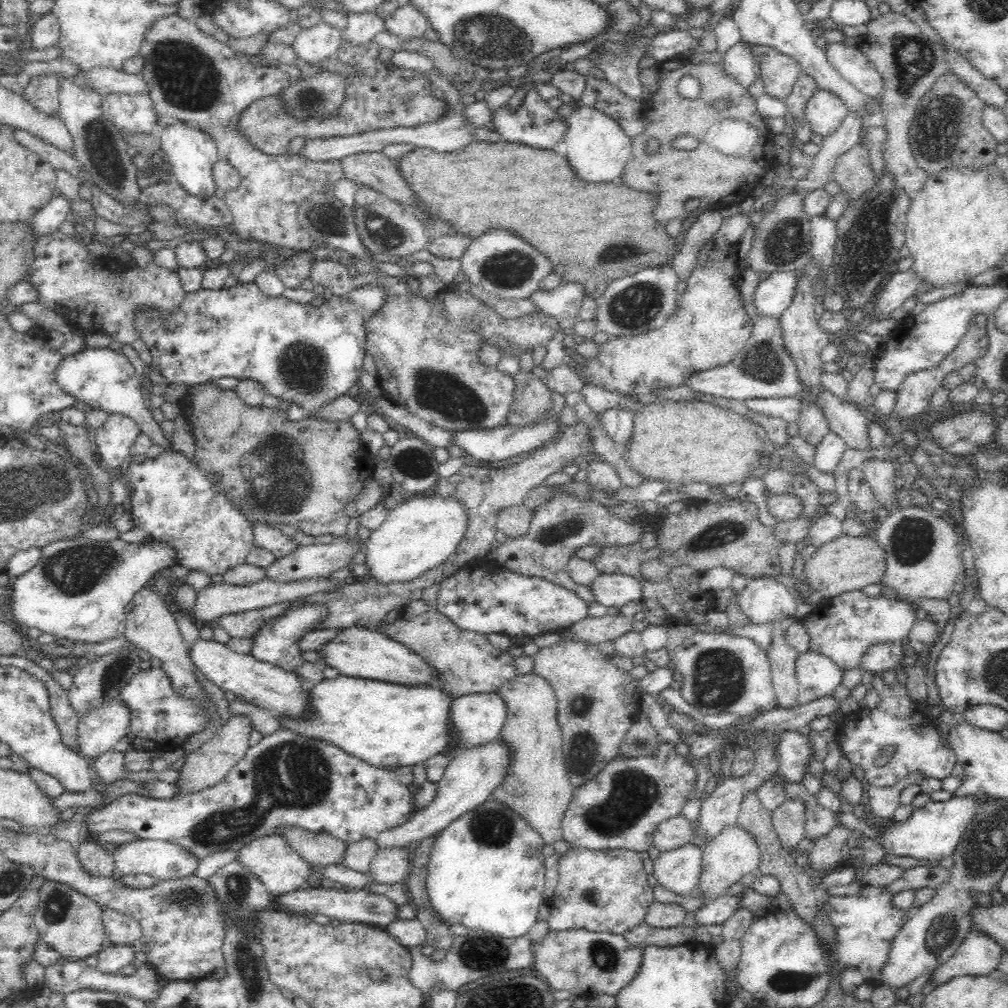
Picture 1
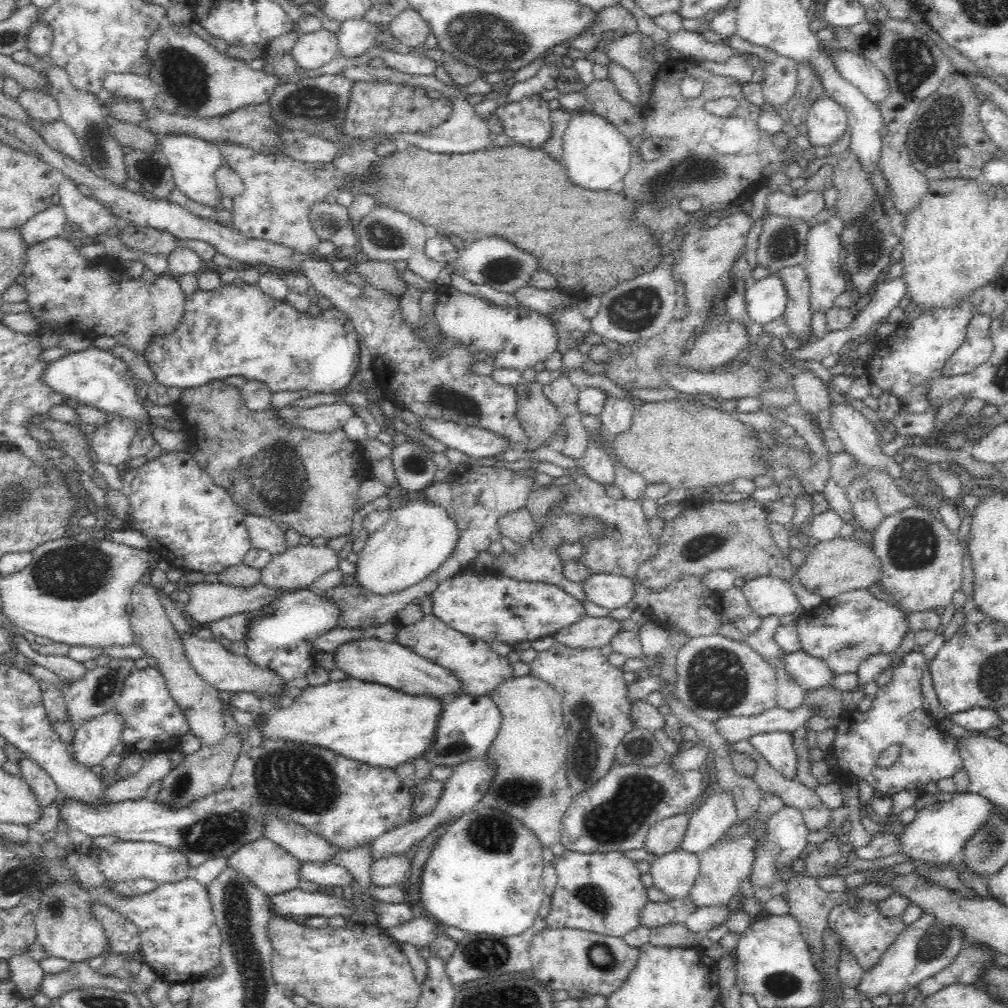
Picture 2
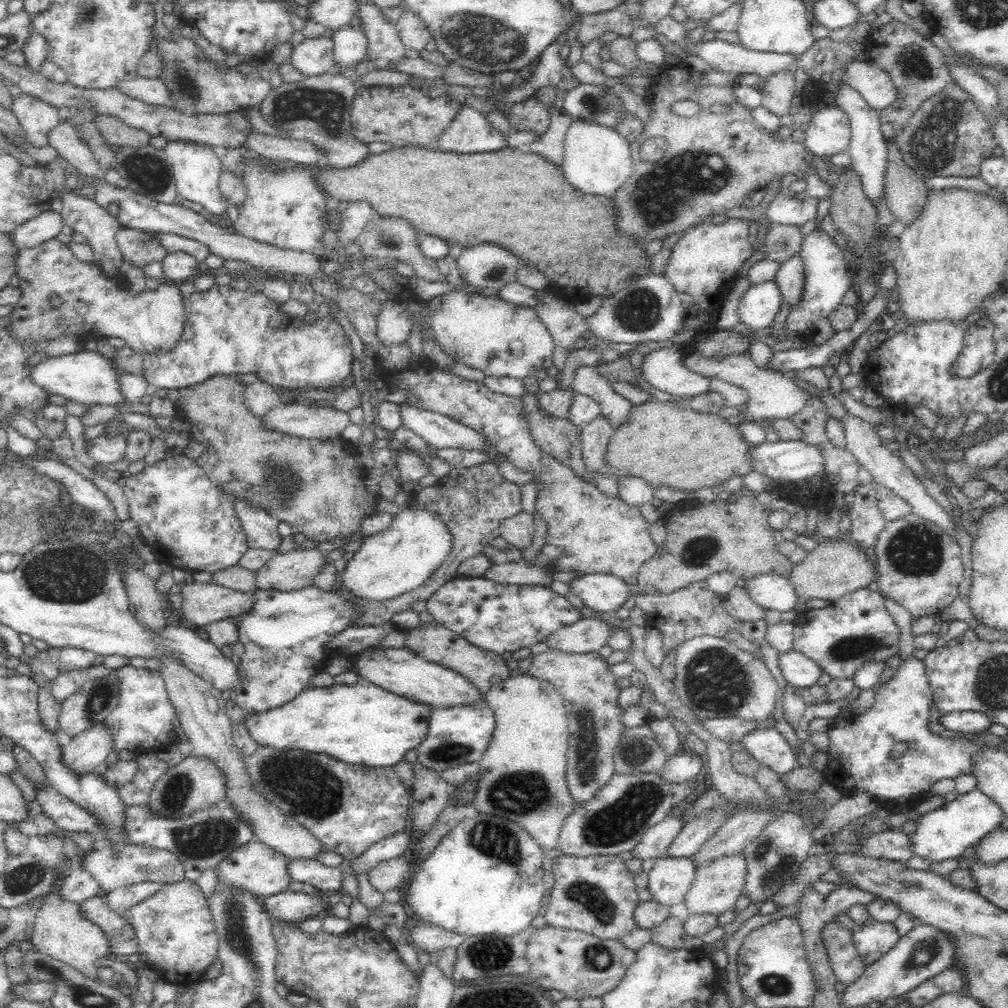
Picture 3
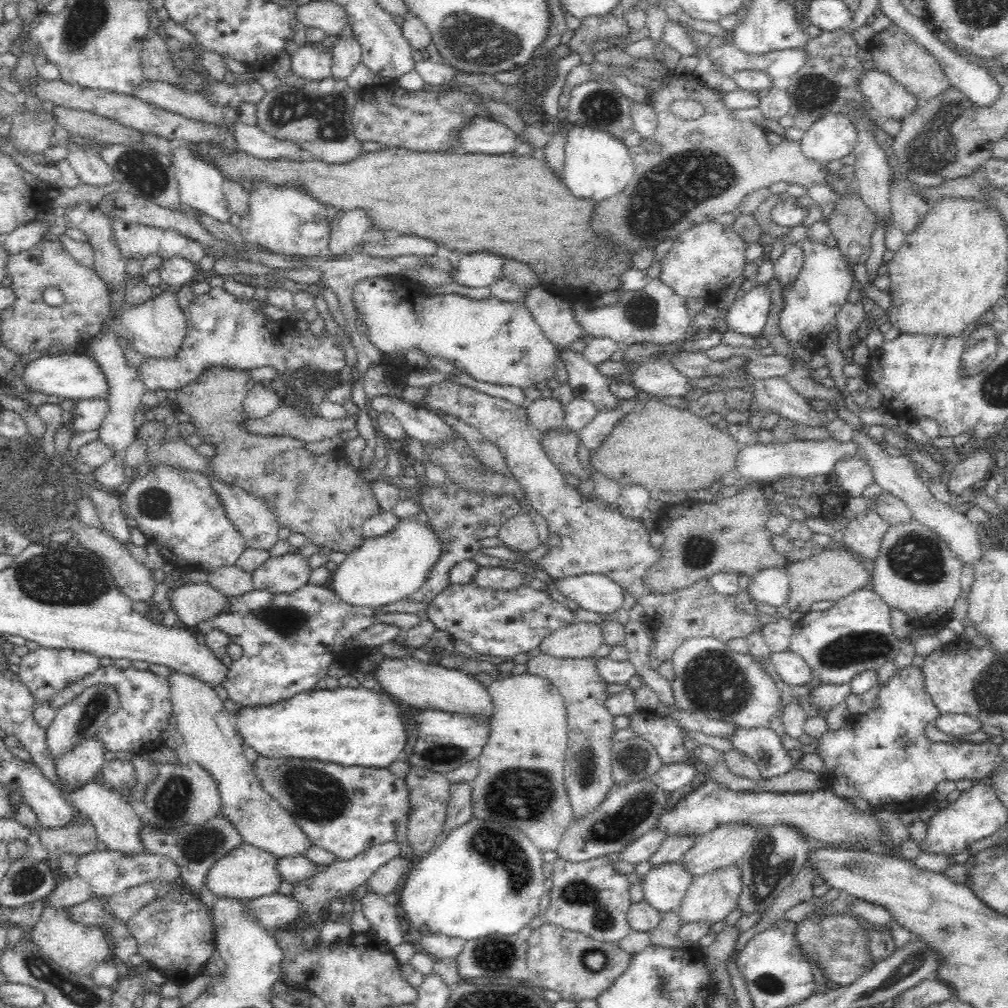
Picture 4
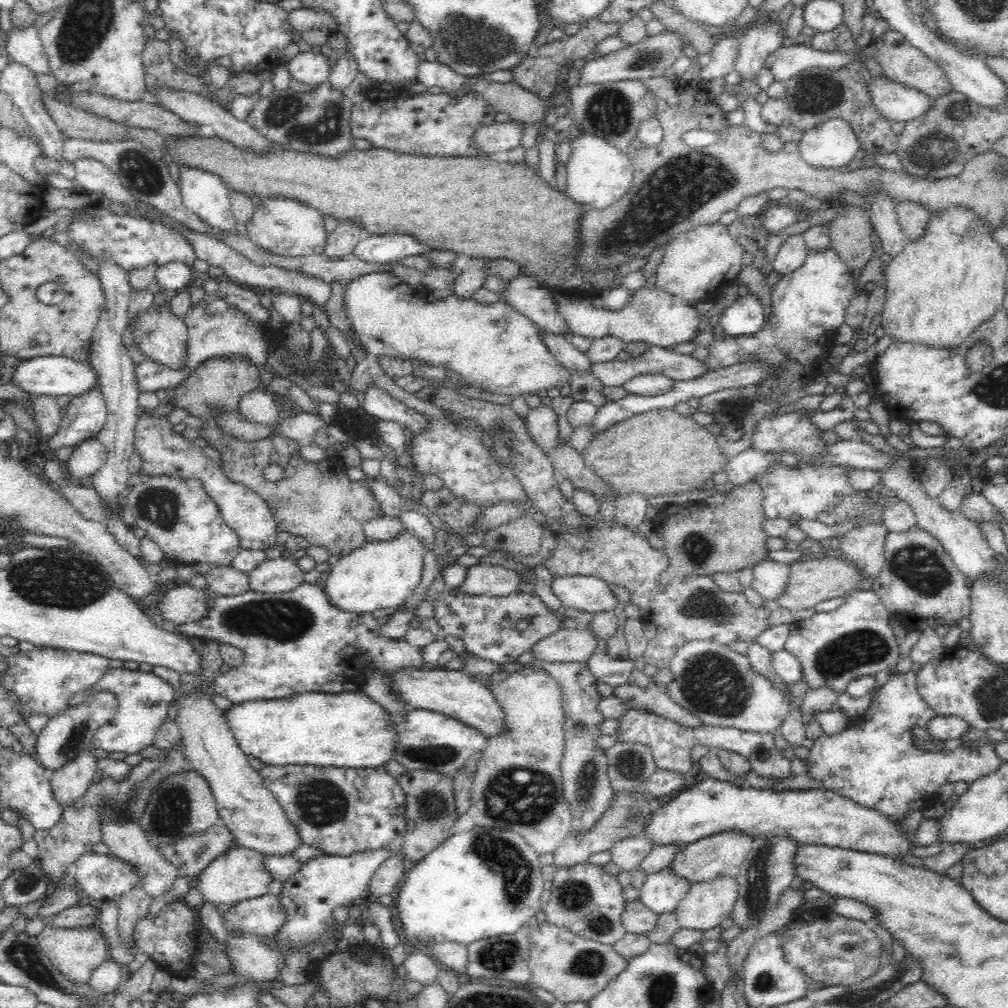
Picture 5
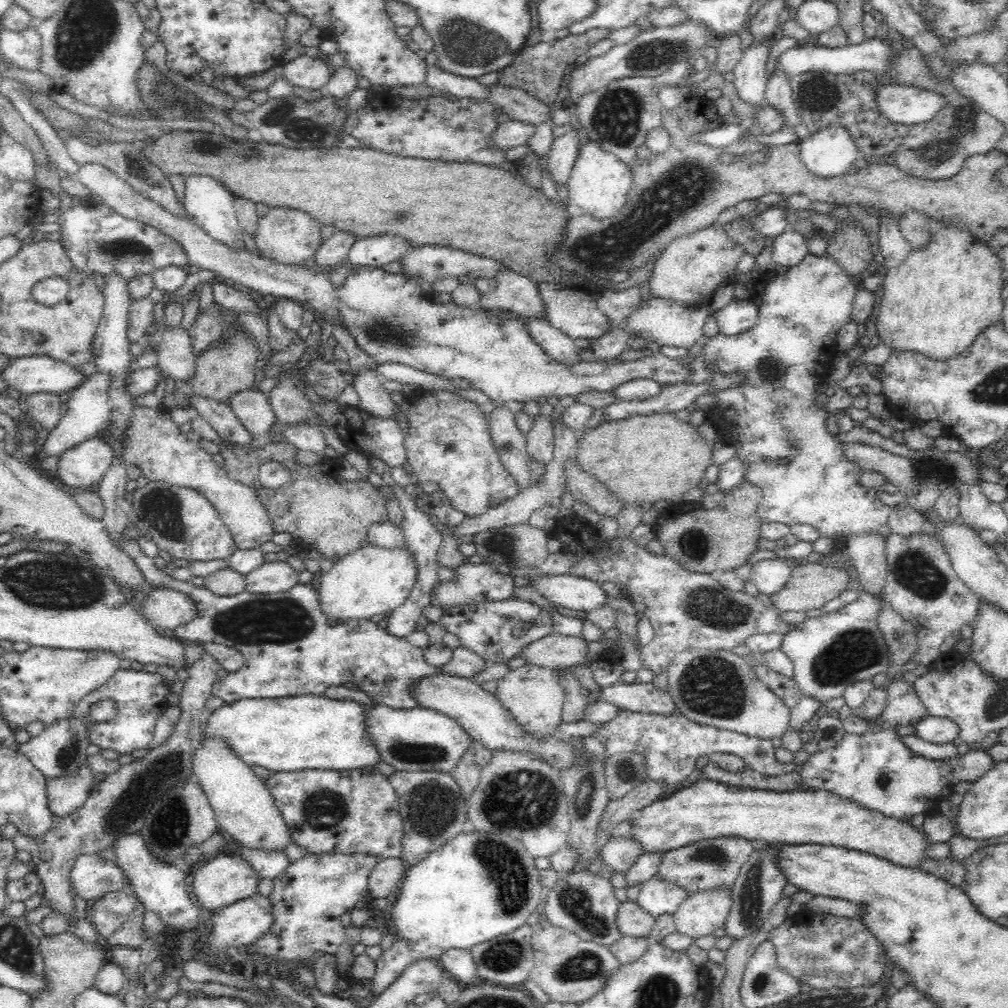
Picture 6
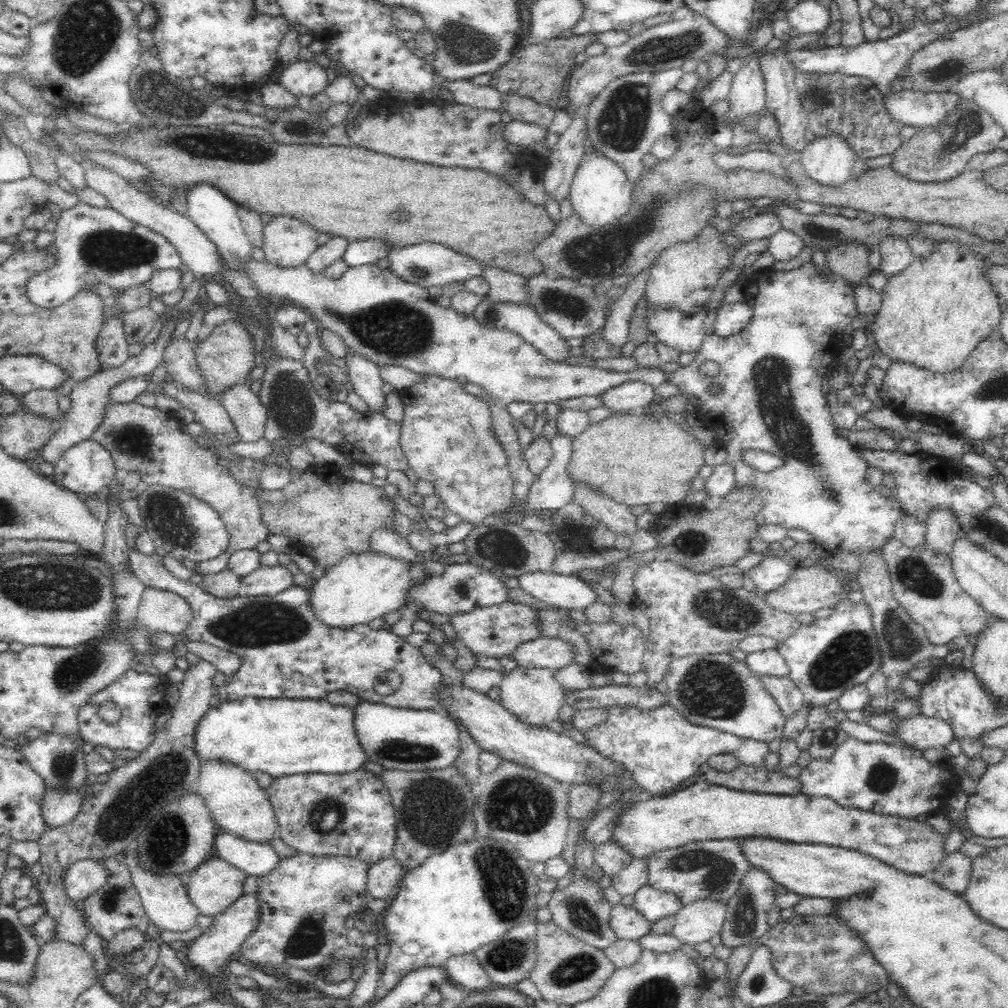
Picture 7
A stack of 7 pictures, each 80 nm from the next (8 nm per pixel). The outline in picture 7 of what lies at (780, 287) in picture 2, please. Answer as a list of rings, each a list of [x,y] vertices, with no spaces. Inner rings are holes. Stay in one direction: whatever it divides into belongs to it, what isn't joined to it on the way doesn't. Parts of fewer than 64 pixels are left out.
[[[744,301],[724,303],[717,308],[717,315],[713,324],[713,333],[719,337],[738,334],[752,318],[752,306],[748,307]]]

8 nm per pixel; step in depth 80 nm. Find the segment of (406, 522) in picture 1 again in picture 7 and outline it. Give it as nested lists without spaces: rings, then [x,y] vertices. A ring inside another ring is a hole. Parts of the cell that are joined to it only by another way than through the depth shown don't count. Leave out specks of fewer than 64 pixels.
[[[366,552],[347,556],[308,585],[308,605],[314,611],[316,619],[327,627],[337,629],[367,625],[375,618],[399,610],[404,604],[415,580],[410,565],[409,562],[382,553]]]

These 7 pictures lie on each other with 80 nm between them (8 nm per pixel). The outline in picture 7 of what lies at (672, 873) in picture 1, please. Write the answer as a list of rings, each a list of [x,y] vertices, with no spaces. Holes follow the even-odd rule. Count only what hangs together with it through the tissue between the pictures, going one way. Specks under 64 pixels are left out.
[[[646,884],[634,893],[632,906],[651,925],[664,919],[664,917],[675,915],[682,908],[678,895],[656,890]]]

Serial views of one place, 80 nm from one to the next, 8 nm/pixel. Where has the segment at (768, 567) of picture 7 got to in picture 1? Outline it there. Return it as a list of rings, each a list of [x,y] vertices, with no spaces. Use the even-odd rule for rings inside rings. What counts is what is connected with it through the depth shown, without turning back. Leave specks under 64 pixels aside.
[[[769,577],[751,579],[739,596],[741,611],[754,624],[777,621],[796,612],[794,592]]]

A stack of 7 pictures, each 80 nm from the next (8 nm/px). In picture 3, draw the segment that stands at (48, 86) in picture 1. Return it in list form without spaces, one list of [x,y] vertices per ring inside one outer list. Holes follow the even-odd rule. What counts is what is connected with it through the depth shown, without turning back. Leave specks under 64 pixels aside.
[[[26,93],[14,99],[11,112],[22,126],[25,144],[36,148],[48,145],[49,132],[63,121],[61,110]]]

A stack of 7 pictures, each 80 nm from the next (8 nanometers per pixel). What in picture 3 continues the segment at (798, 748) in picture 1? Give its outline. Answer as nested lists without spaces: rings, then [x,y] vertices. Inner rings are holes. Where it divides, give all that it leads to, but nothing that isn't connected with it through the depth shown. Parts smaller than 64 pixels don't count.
[[[772,727],[748,732],[738,742],[759,765],[764,765],[776,774],[786,774],[799,763],[790,744]]]

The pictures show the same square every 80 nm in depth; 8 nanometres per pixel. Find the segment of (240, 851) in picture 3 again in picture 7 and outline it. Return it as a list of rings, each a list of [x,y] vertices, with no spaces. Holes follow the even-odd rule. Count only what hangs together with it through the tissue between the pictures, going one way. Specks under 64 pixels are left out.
[[[212,855],[187,875],[184,887],[186,887],[188,899],[196,906],[199,914],[214,918],[244,894],[246,877],[246,873],[234,868],[220,857]]]

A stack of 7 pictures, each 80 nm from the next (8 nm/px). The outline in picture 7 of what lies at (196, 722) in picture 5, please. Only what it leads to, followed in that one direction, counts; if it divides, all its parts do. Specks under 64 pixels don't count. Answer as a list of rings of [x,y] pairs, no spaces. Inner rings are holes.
[[[202,761],[196,792],[204,799],[216,828],[227,830],[230,834],[246,840],[268,843],[277,836],[278,823],[272,811],[270,800],[252,773],[246,773],[236,764],[222,761]]]

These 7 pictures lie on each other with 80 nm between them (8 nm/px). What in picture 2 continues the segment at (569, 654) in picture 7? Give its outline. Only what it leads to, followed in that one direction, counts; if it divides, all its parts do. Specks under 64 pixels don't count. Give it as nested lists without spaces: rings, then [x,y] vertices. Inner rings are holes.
[[[585,614],[584,618],[560,629],[551,637],[554,643],[568,648],[601,648],[609,644],[612,636],[621,628],[620,621],[611,616],[596,618]]]

